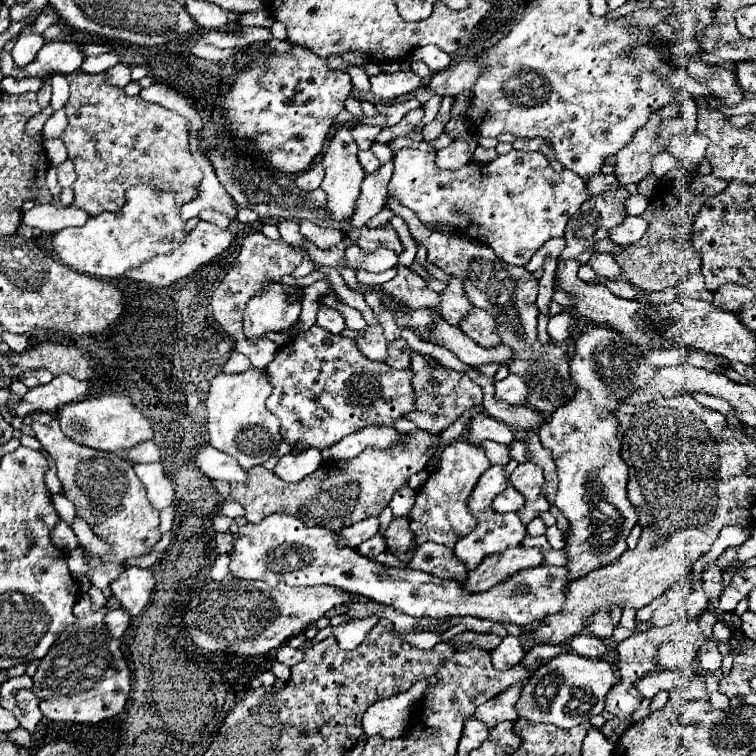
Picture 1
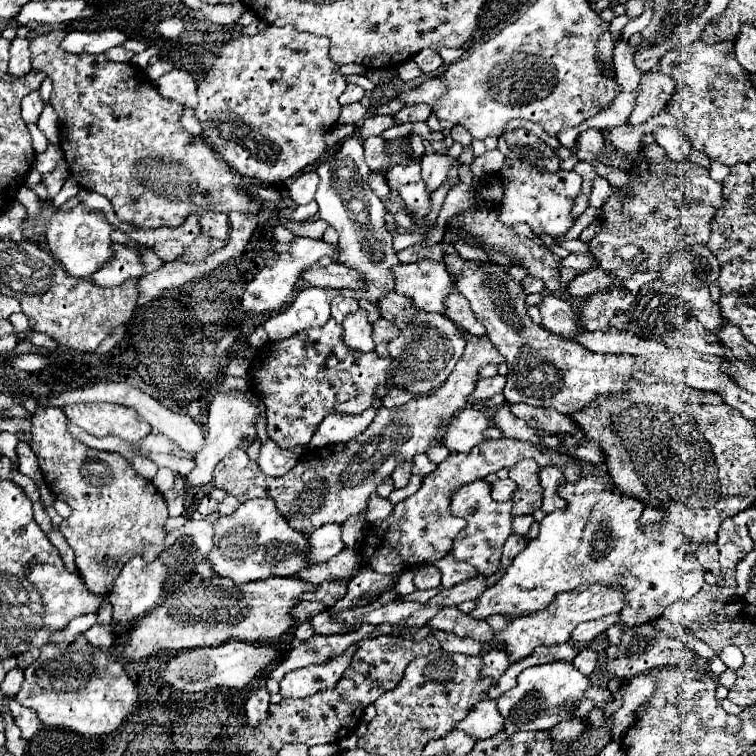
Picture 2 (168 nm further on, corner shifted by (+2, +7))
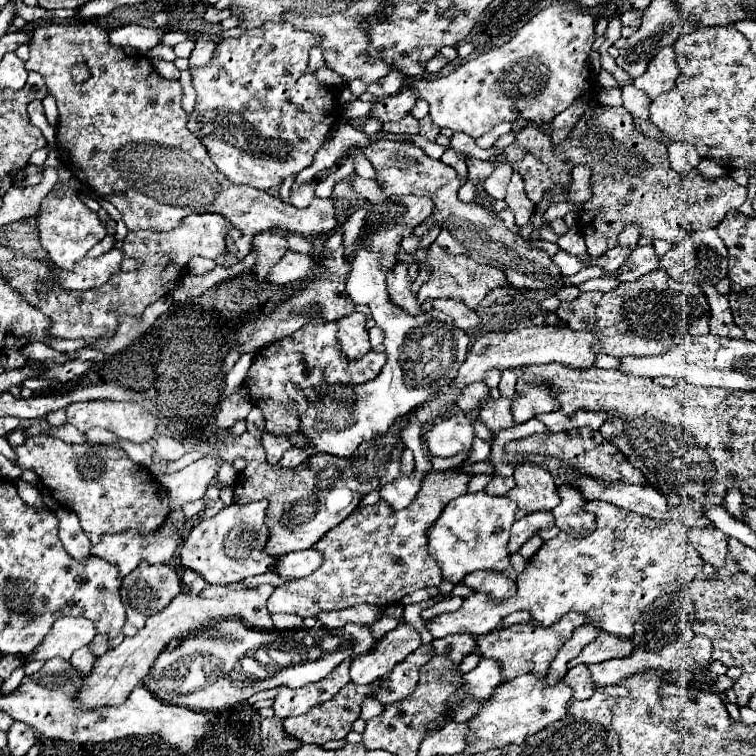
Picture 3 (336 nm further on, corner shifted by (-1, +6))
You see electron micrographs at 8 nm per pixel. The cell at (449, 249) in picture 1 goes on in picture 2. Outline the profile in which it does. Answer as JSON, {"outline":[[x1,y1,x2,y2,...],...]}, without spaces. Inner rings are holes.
{"outline":[[444,256,444,264,450,276,456,280,456,290,464,294,472,306,476,318,484,324,488,338,506,358,508,376,504,386,504,398,508,404,532,404,550,406,562,414,574,414,598,396,626,394,628,382,634,380,636,360,632,356,606,356,582,348,576,340,554,336,542,326,536,326,528,316,526,292,520,282,516,282,508,268,494,262,466,262,462,256],[626,364,626,374,622,370],[620,366,620,370,618,370]]}

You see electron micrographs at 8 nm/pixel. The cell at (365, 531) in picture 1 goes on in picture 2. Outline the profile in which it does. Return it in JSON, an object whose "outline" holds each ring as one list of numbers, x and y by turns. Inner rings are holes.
{"outline":[[324,524,322,528,314,530,310,534,310,554,308,560,310,564,320,564,330,560,334,554,344,550,344,540,342,540,342,526,340,524]]}

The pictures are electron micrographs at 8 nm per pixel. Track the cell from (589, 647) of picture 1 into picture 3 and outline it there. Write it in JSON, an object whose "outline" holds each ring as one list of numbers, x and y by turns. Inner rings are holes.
{"outline":[[587,665,571,667,565,675,565,681,569,681,569,687,573,689,573,701,583,701,593,695,593,681]]}

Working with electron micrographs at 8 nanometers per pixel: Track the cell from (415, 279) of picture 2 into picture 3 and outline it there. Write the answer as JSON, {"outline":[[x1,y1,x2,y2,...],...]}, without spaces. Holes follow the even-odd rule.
{"outline":[[397,263,393,273,389,275,387,281,387,289,389,289,389,297,391,301,405,309,409,315,417,315,421,313,419,305,417,305,417,297,413,295,413,285,407,281,407,263]]}

